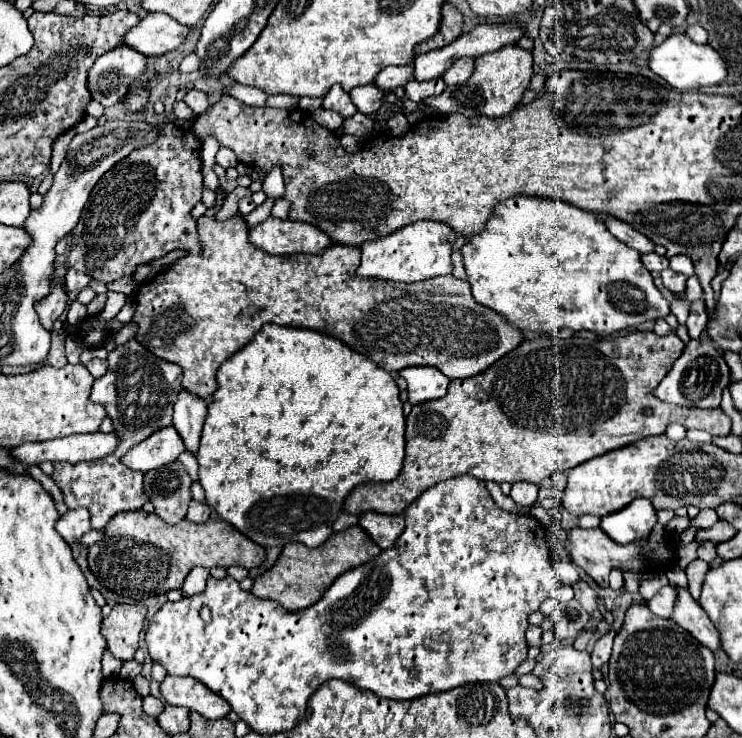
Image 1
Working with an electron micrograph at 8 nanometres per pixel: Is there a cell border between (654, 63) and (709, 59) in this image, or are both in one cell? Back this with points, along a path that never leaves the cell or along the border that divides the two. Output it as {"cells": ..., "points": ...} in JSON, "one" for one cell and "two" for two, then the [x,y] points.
{"cells":"one","points":[[673,69]]}

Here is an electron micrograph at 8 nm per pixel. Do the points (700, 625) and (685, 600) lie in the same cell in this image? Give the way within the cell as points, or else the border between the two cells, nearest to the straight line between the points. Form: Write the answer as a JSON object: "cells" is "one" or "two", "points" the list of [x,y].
{"cells":"one","points":[[694,613]]}

